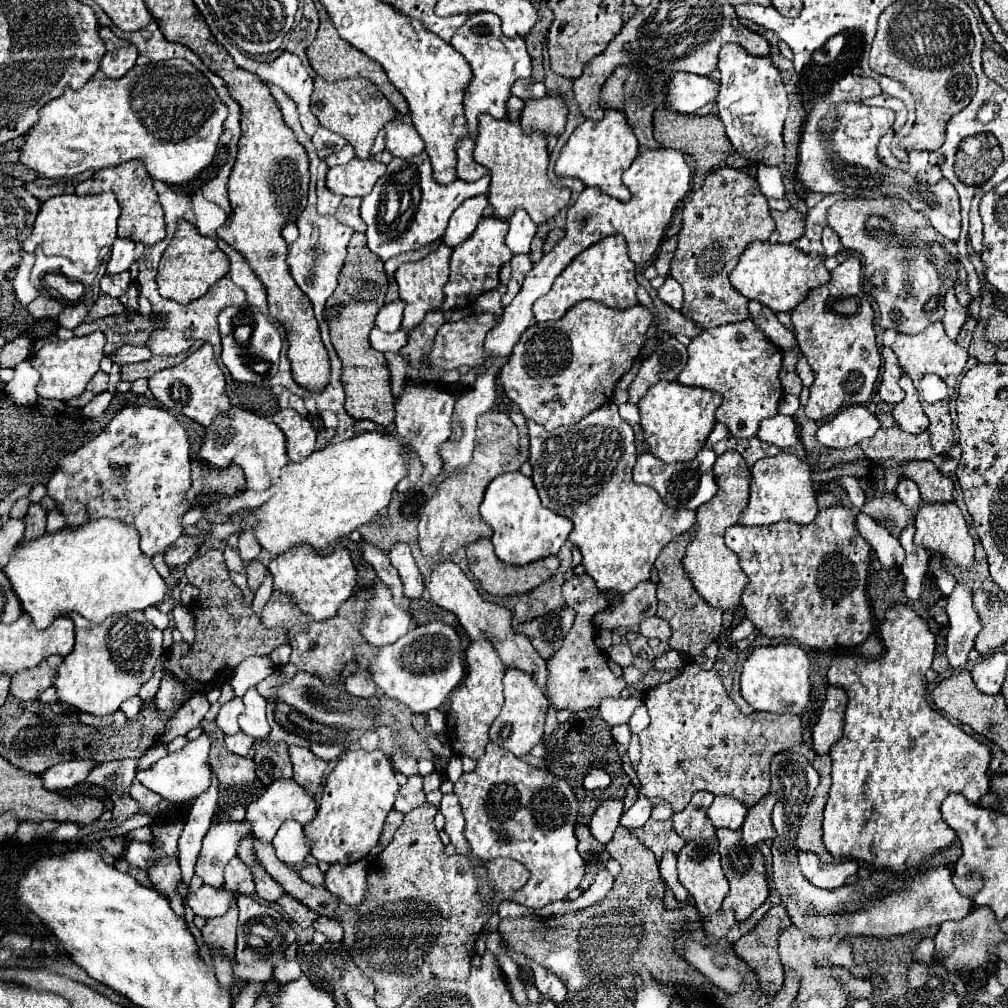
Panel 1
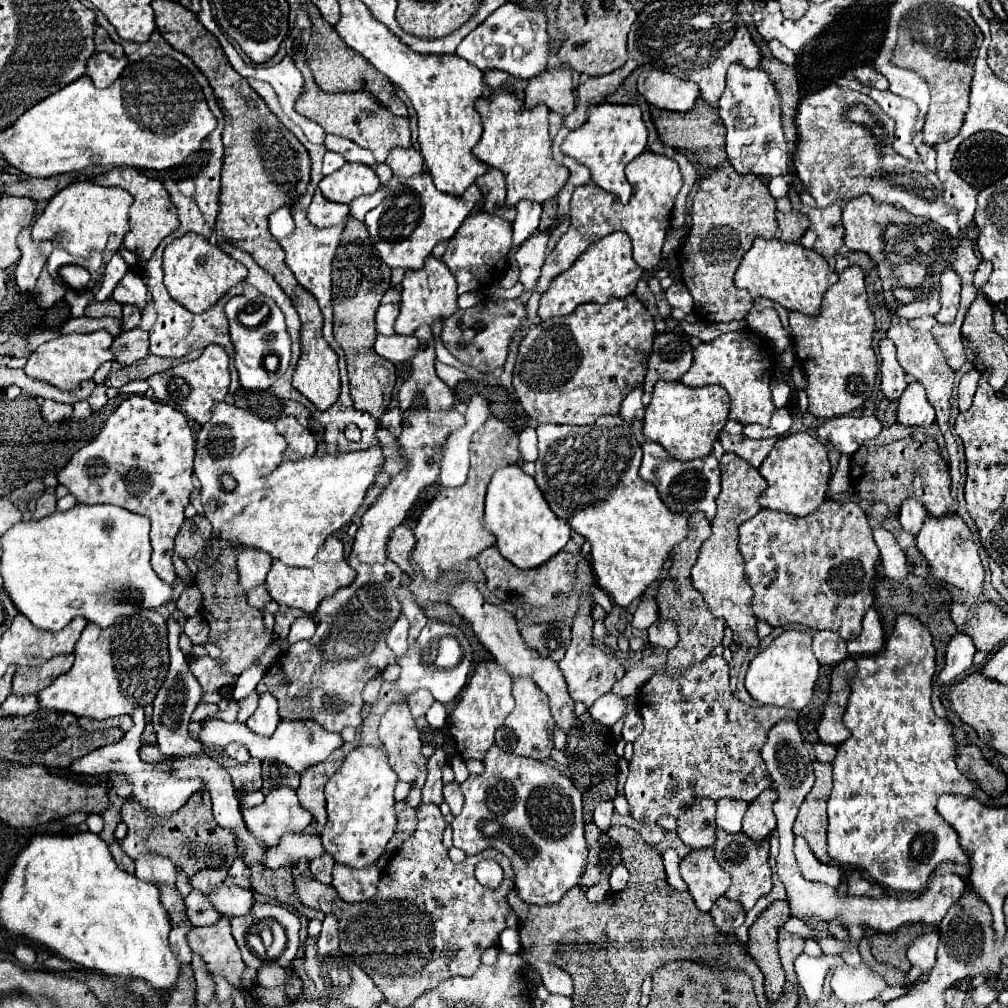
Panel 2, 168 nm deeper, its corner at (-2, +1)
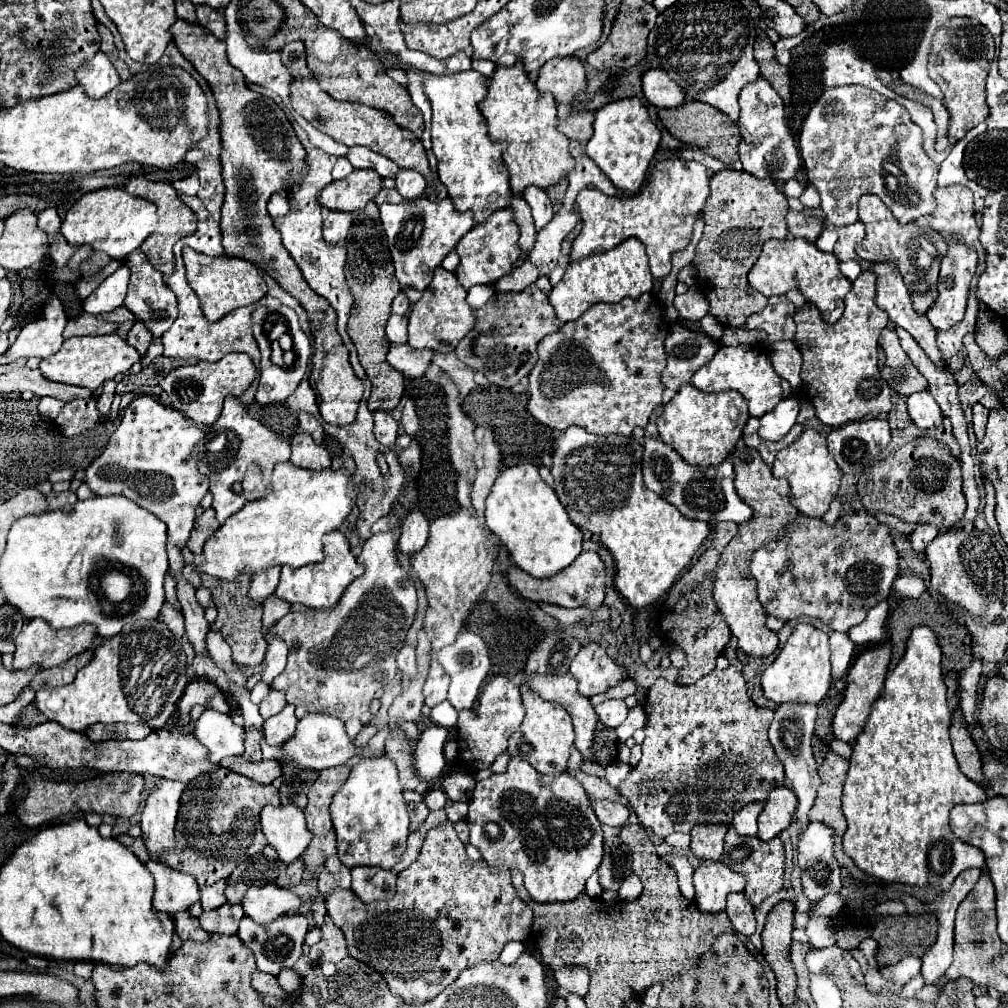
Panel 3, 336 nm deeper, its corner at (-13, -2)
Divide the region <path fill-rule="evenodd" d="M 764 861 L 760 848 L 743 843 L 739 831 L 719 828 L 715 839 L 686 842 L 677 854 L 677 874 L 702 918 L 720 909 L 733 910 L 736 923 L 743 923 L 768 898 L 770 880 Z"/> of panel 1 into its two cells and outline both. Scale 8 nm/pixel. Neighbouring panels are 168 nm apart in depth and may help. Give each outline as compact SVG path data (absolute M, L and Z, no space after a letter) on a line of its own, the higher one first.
M719 828L716 831L716 839L721 854L721 868L729 883L729 891L722 901L721 909L733 910L736 923L743 923L768 898L770 880L766 873L765 859L757 845L743 843L739 831Z
M716 838L686 842L677 854L677 874L680 884L689 892L702 918L721 909L722 901L729 891L729 883L721 868L721 854Z

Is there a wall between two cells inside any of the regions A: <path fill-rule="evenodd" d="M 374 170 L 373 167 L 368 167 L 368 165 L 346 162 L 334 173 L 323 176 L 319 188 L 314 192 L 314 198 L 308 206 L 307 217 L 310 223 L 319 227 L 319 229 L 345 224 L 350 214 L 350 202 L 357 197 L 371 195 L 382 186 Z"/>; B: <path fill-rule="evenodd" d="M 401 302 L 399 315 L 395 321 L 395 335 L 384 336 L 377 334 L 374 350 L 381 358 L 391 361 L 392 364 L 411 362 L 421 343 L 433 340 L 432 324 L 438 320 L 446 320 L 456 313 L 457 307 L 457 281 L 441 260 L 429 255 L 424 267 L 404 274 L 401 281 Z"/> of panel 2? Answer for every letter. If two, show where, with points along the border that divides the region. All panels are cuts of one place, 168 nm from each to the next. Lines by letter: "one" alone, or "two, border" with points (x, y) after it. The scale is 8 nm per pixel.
A: two, border (319, 189), (330, 201), (348, 204)
B: two, border (395, 334), (415, 336), (421, 342)

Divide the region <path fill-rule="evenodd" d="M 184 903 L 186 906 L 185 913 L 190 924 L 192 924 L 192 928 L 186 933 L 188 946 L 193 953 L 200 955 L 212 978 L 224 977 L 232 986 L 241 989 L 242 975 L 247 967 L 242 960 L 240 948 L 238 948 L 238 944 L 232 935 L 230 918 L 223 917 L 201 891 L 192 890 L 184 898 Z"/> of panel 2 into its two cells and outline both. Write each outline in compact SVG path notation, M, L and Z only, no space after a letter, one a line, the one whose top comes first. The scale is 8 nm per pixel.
M192 890L190 894L184 898L186 906L186 915L192 926L207 926L217 923L220 918L223 918L216 907L209 902L207 896L204 896L201 891Z
M220 918L213 925L192 926L186 933L186 942L206 963L212 978L224 977L232 986L241 989L242 975L247 967L232 935L230 918Z

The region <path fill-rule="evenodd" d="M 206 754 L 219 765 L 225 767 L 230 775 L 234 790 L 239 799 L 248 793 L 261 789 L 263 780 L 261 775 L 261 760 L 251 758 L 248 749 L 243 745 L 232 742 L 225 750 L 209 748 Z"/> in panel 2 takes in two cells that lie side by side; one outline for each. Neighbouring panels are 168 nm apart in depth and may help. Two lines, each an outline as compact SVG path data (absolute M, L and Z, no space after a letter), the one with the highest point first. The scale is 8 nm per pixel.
M232 742L224 750L225 754L231 758L232 762L237 764L244 764L251 759L248 749L243 745Z
M209 748L206 754L214 759L219 765L225 767L225 771L230 775L234 790L239 799L248 793L261 789L263 780L261 775L261 760L251 758L247 763L237 764L221 749Z

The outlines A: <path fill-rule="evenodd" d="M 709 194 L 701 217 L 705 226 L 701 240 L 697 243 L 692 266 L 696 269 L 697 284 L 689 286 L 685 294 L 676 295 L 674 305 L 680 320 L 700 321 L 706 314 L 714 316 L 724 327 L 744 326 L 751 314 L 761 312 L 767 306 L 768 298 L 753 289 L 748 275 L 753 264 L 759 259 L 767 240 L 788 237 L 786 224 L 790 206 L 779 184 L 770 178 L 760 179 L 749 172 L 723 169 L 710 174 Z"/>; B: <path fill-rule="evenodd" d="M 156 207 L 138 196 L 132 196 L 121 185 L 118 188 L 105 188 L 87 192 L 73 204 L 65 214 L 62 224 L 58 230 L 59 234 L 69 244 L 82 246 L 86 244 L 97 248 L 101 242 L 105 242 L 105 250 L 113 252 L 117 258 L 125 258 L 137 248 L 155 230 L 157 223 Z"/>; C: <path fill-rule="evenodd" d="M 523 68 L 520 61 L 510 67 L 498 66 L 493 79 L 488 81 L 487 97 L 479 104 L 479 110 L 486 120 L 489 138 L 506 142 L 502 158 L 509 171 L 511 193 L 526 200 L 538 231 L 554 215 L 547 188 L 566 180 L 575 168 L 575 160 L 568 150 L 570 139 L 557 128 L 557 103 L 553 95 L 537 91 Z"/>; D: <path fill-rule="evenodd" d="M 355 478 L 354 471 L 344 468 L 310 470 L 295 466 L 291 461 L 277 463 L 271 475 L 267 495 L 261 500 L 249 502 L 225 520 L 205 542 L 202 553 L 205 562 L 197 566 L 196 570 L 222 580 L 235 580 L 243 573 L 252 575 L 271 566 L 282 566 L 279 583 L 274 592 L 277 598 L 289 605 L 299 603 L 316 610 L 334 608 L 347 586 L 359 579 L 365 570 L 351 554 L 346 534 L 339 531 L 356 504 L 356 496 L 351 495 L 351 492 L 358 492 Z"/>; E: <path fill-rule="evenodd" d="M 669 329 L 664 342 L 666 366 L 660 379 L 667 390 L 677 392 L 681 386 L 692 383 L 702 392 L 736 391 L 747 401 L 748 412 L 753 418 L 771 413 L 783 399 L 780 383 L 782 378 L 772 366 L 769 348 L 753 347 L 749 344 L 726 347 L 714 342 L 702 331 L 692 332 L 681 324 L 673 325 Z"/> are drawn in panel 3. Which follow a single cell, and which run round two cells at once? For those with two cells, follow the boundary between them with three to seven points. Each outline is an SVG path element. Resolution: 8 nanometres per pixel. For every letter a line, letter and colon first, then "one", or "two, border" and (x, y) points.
A: two, border (697, 284), (697, 287), (706, 297), (709, 312)
B: one
C: two, border (545, 191), (536, 185), (530, 185), (522, 193), (522, 196)
D: two, border (338, 531), (329, 533), (322, 539), (324, 557), (321, 561), (300, 567), (282, 567)
E: two, border (720, 345), (713, 355), (691, 377), (691, 382)

